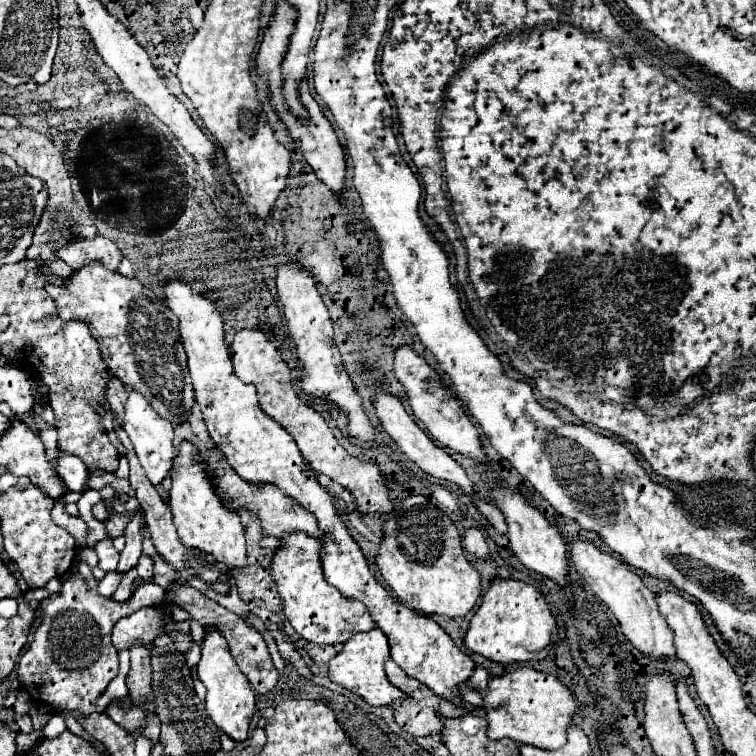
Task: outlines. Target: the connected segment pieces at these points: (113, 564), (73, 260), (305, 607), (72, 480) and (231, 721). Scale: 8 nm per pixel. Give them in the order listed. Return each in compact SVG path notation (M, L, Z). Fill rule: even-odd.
M105 537L105 539L97 541L93 549L95 549L97 557L99 557L99 567L101 567L103 571L115 571L115 569L117 569L119 551L113 547L111 537Z
M97 235L95 239L75 237L67 245L57 247L57 257L61 257L71 269L83 267L91 261L101 261L111 271L117 271L117 265L123 259L119 247L111 239L101 235Z
M305 533L285 535L283 545L277 549L271 565L271 575L277 583L279 595L283 599L285 617L293 629L307 641L317 645L345 643L359 631L371 631L375 621L371 619L367 607L361 601L345 599L337 595L335 587L327 585L321 569L321 541Z
M69 453L59 455L59 465L57 465L59 477L65 481L69 491L85 493L87 491L87 481L89 481L89 471L81 459Z
M215 625L205 627L205 637L201 643L201 661L197 665L197 673L201 683L207 687L207 697L205 697L205 707L209 717L217 727L223 729L231 739L243 741L247 739L247 729L251 715L255 711L255 691L251 683L245 679L245 675L239 671L221 631L217 631Z

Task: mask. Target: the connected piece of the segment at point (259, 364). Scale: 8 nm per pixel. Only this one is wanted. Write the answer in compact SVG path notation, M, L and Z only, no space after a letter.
M257 329L239 331L233 339L231 351L233 351L231 355L233 369L239 375L239 379L245 379L247 383L253 383L257 387L261 409L267 415L271 415L271 419L275 419L295 439L301 455L311 465L311 469L315 473L323 473L331 477L335 483L351 491L351 495L357 501L357 509L361 513L391 513L393 499L389 497L387 481L379 473L377 465L371 461L361 461L357 457L351 457L333 437L327 421L313 407L297 401L297 395L293 395L293 385L289 379L291 371L287 363L281 359L281 353L277 351L277 347L267 339L267 335Z

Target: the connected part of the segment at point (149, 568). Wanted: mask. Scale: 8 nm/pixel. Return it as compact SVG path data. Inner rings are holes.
M141 555L139 557L139 563L137 563L137 573L139 577L143 577L145 581L149 581L153 577L153 559L147 557L147 555Z

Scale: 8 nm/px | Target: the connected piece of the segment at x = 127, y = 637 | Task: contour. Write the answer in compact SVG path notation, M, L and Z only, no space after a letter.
M143 607L137 613L119 619L113 627L113 645L115 649L129 649L133 641L141 641L147 647L153 643L157 635L161 635L161 627L165 621L159 617L157 607Z

